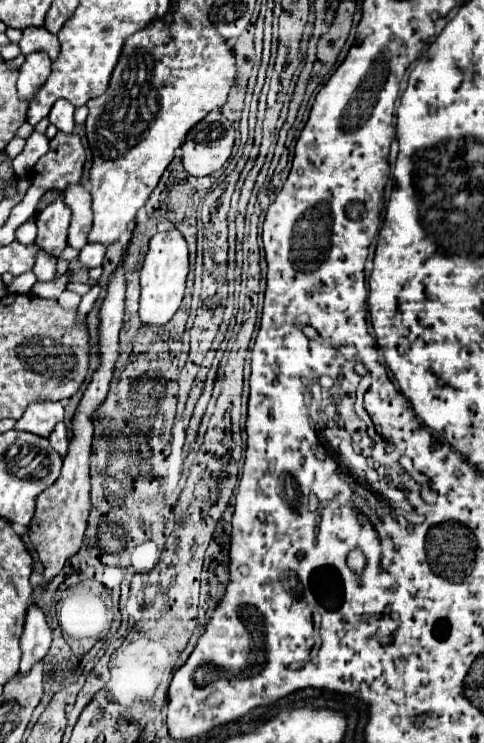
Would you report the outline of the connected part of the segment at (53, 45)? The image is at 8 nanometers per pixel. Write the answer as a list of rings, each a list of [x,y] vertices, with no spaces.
[[[44,26],[22,30],[22,40],[18,42],[18,46],[20,46],[22,54],[32,54],[32,52],[44,50],[44,52],[48,52],[48,56],[52,60],[56,60],[58,52],[60,52],[58,38],[52,32],[48,32]]]

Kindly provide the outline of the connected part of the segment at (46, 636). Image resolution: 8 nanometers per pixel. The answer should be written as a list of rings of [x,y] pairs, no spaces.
[[[30,606],[26,614],[24,634],[20,638],[22,648],[22,662],[20,662],[20,676],[28,674],[36,662],[40,662],[52,642],[52,630],[46,624],[46,618],[38,606]]]

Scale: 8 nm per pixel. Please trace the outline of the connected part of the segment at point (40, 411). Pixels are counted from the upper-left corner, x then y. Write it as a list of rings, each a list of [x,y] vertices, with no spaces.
[[[34,402],[16,422],[16,430],[26,430],[38,436],[48,436],[52,428],[64,420],[64,406],[60,402]]]

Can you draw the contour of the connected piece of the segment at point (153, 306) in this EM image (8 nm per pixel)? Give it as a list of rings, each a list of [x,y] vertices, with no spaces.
[[[178,230],[160,232],[160,234],[152,236],[150,250],[148,250],[148,254],[144,258],[144,266],[140,270],[140,286],[142,286],[140,320],[142,320],[142,324],[166,324],[174,316],[174,312],[180,308],[182,298],[184,298],[188,270],[190,270],[188,244]]]

